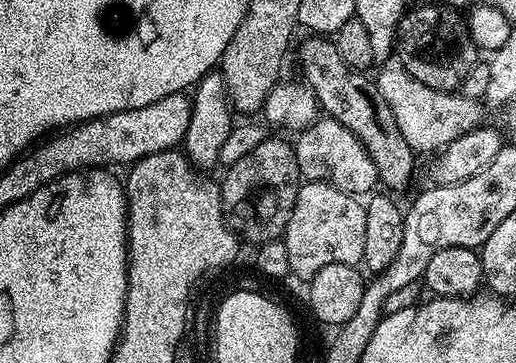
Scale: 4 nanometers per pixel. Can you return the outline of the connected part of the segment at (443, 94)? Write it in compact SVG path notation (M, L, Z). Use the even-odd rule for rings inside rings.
M388 61L377 75L374 82L382 97L386 97L386 105L390 105L390 113L394 113L394 121L398 121L398 129L402 129L402 137L406 137L406 145L410 145L413 151L439 152L448 144L455 141L462 133L472 131L481 126L484 111L481 100L466 99L459 93L451 91L439 91L422 85L416 81L396 61Z

